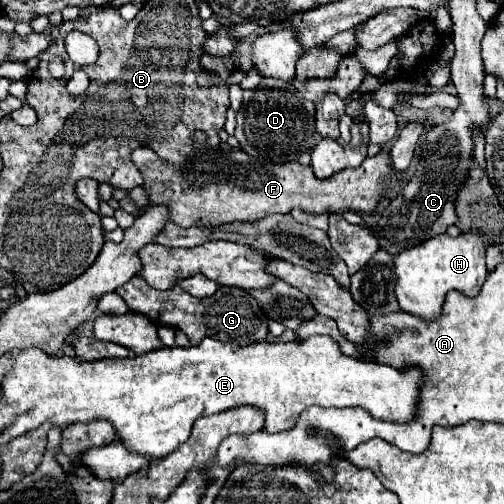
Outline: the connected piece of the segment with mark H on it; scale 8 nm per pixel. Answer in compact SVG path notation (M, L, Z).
M449 234L435 236L423 244L417 244L395 256L395 298L403 312L419 318L433 320L441 314L447 292L457 290L469 298L477 296L485 278L485 246L477 234L461 234L451 238Z

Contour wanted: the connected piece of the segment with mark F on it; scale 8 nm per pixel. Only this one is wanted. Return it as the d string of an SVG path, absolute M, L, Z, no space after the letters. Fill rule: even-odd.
M143 146L133 150L133 164L143 174L143 188L147 192L147 206L135 204L131 198L119 200L119 206L137 216L149 206L167 206L169 220L181 228L213 226L227 222L253 222L269 214L289 214L293 208L301 208L307 214L323 212L371 212L383 198L383 192L401 182L401 176L393 170L387 150L373 158L365 158L361 166L347 168L333 174L327 180L319 180L311 166L299 162L271 164L261 162L235 148L225 152L221 148L195 150L181 166L167 164L151 148Z

